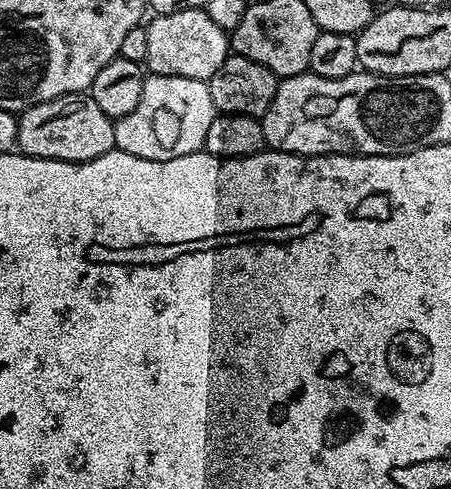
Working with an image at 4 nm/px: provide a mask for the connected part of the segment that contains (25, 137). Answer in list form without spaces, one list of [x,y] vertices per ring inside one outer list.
[[[77,93],[54,97],[19,112],[16,121],[16,147],[36,159],[61,159],[71,163],[88,163],[115,148],[114,120],[98,109],[91,94]]]

